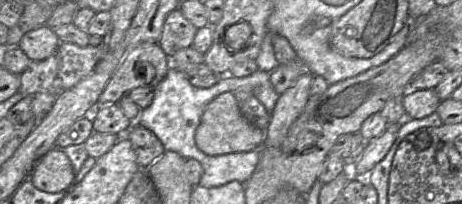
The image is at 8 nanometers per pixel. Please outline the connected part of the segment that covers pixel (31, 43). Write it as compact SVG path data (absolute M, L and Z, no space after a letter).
M46 24L25 33L18 43L32 61L46 59L56 52L60 40L54 30Z

